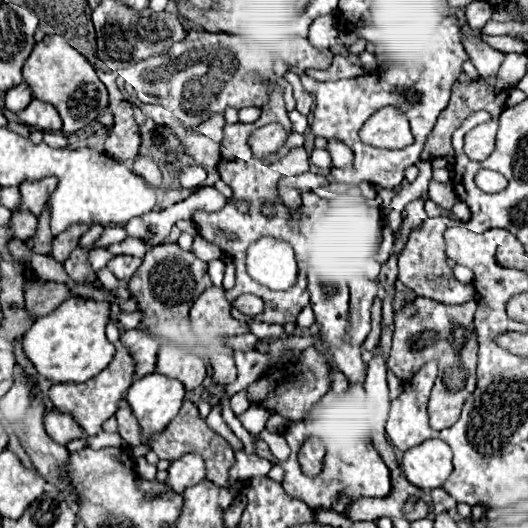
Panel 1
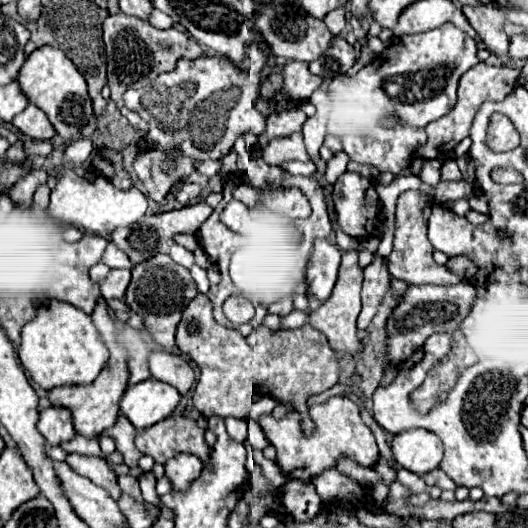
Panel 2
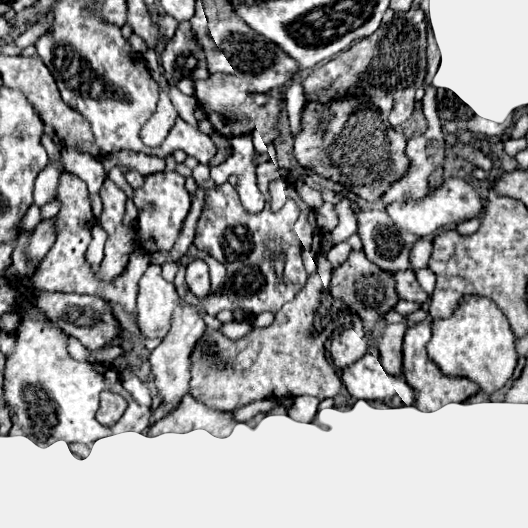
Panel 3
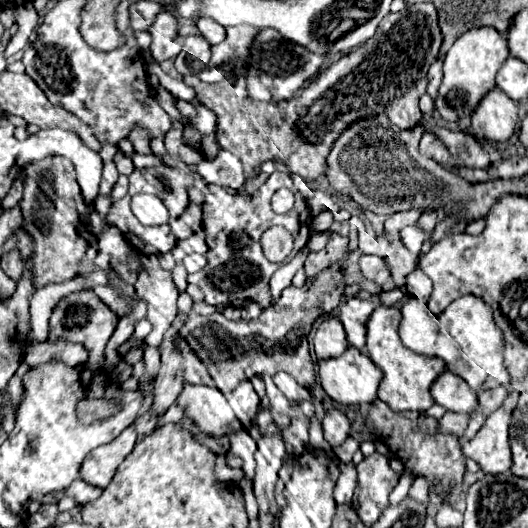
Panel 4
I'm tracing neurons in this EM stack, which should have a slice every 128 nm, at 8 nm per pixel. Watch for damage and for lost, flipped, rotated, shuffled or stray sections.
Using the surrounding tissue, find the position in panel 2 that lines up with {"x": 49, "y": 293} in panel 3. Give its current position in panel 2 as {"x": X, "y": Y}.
{"x": 469, "y": 286}

